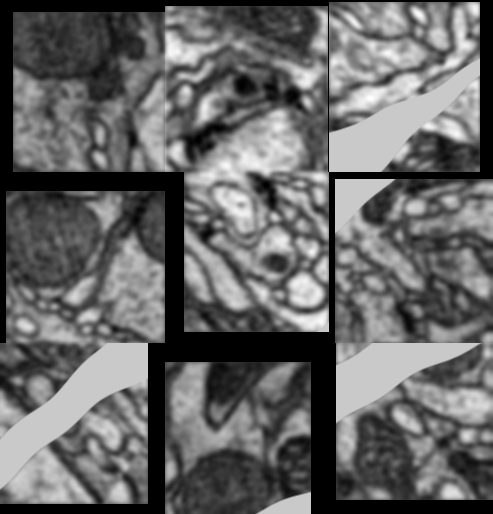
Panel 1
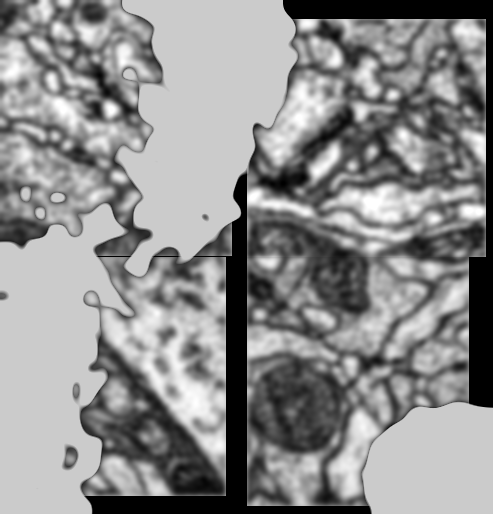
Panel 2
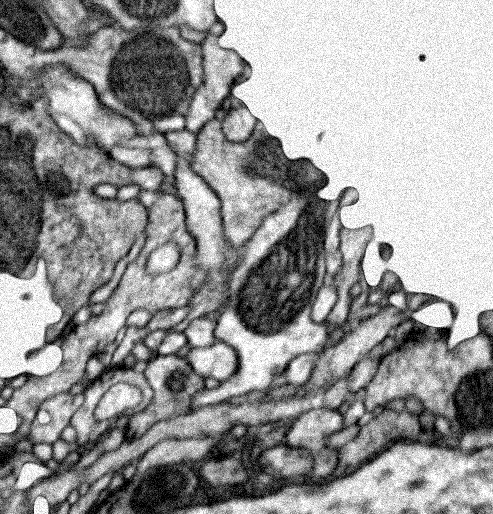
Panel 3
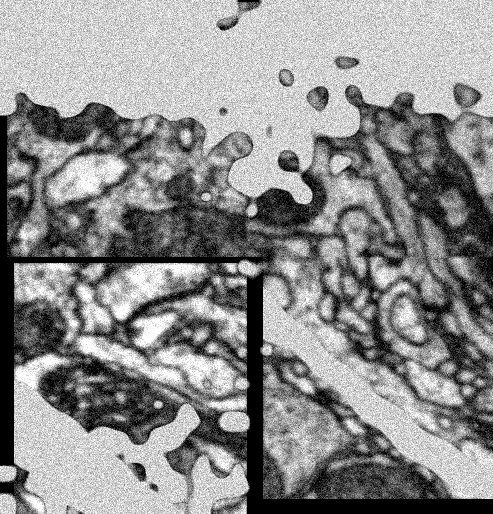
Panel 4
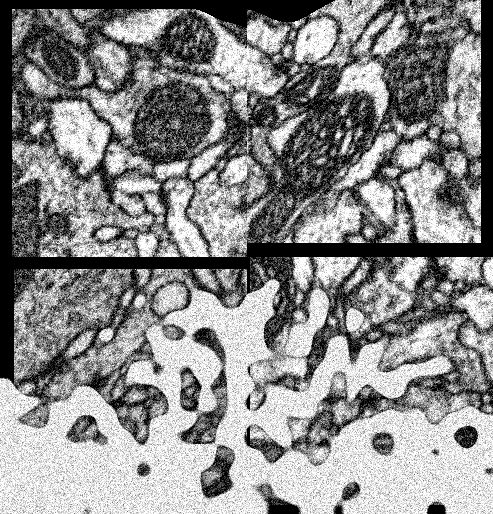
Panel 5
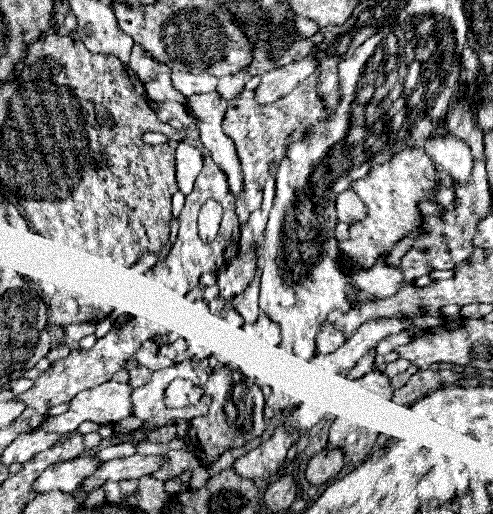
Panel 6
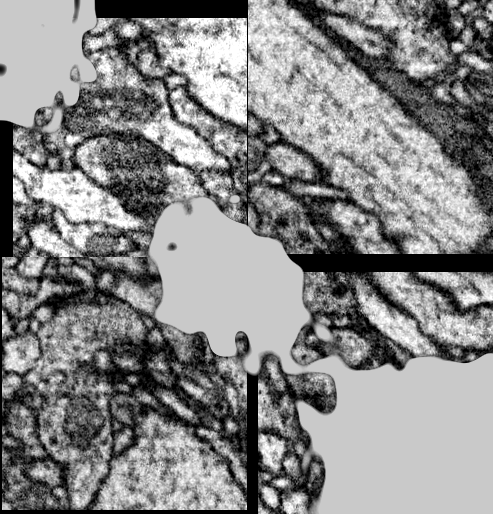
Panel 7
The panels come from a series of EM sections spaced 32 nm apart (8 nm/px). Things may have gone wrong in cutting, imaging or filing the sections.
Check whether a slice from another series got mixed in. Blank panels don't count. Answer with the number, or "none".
7

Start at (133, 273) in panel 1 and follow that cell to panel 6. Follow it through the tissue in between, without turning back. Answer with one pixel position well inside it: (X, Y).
(74, 152)

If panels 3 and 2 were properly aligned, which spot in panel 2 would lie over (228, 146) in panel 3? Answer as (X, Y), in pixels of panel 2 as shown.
(344, 325)

